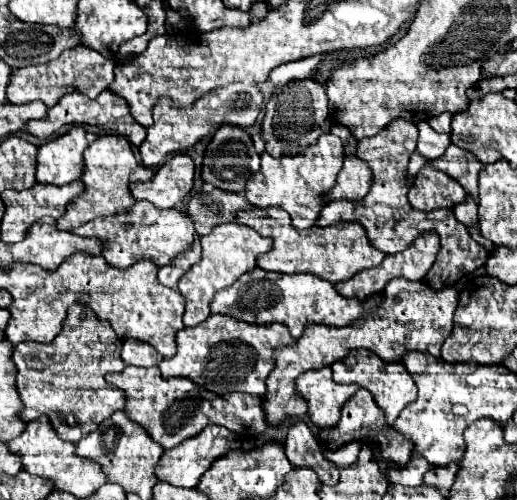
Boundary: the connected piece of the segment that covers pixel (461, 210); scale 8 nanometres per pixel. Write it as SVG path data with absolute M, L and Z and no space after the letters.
M467 198L467 202L455 206L453 212L455 212L457 220L463 222L465 226L477 226L477 224L479 224L479 222L477 222L477 204L475 204L471 198Z

